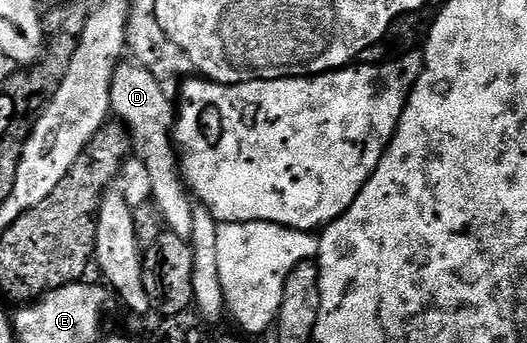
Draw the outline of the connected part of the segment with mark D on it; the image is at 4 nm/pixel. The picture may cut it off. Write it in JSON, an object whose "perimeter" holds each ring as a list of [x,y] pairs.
{"perimeter":[[[120,63],[116,65],[111,80],[111,112],[127,126],[134,156],[149,167],[153,205],[167,220],[166,228],[179,237],[190,238],[194,225],[193,197],[183,180],[173,140],[177,109],[163,89],[166,89],[164,82],[150,74],[143,65]]]}

